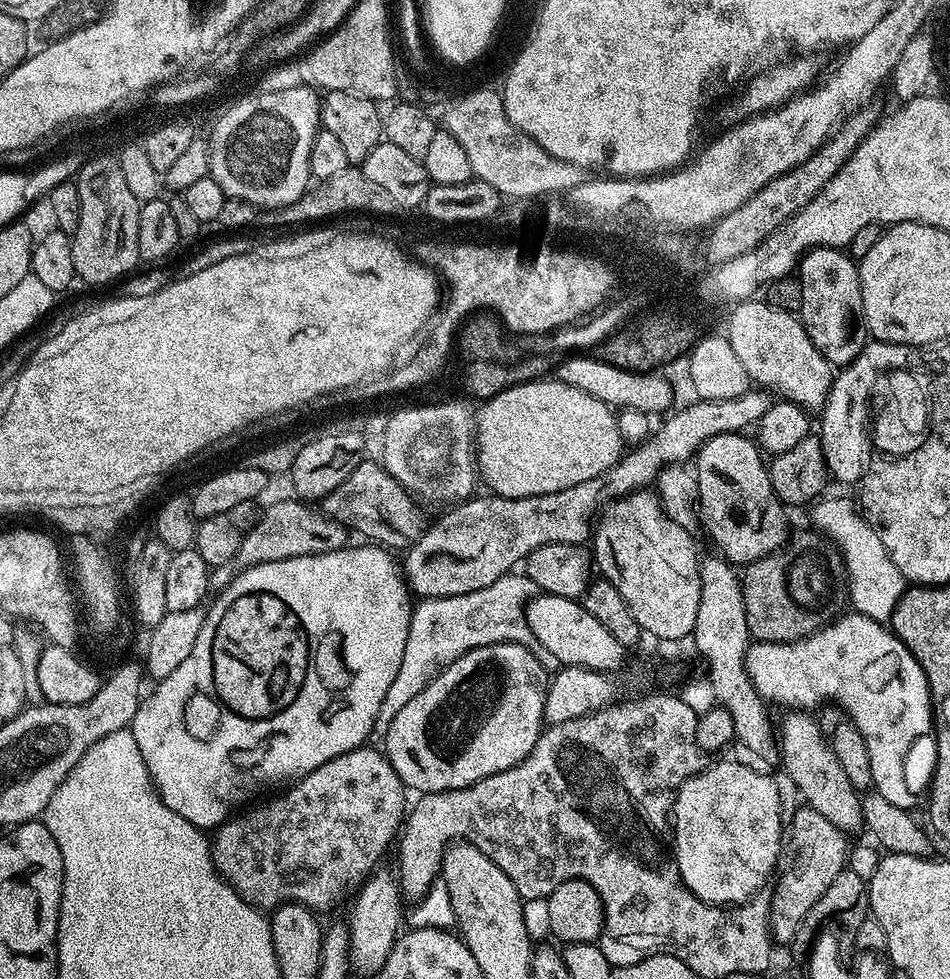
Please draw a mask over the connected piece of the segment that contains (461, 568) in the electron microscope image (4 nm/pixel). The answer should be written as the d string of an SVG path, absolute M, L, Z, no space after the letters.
M749 390L738 398L697 399L695 403L686 405L681 412L673 411L667 417L669 420L660 429L657 427L647 439L638 445L629 447L621 455L619 462L610 466L610 470L598 474L598 478L590 478L590 482L578 482L578 486L570 486L566 490L558 490L554 494L514 498L513 500L495 494L477 495L475 498L469 498L449 507L445 511L448 513L433 528L432 525L425 527L424 533L407 545L408 553L405 554L404 560L402 556L402 571L404 579L408 581L409 589L415 595L417 592L417 597L420 598L470 594L474 590L482 590L486 586L498 582L498 578L509 575L515 569L512 567L515 564L517 567L531 552L538 550L538 546L543 544L584 544L593 535L594 521L604 505L611 500L617 500L620 496L629 496L632 492L647 489L660 475L662 469L667 468L670 464L684 464L691 461L710 438L731 432L743 433L759 424L762 414L766 414L768 409L770 396L764 390Z

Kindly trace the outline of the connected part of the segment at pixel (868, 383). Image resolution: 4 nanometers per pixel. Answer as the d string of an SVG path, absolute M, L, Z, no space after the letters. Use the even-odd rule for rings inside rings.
M872 340L864 345L861 353L858 354L855 363L864 364L864 369L856 376L857 365L850 363L841 367L835 373L834 396L842 403L848 404L848 413L840 412L835 416L834 413L824 410L819 413L820 432L818 439L824 451L824 464L828 468L829 477L833 481L841 480L844 484L855 485L863 477L867 467L868 458L872 450L870 439L870 401L873 399L874 391L872 387L876 383L881 383L882 377L893 371L905 367L910 352L907 344L891 344L885 340ZM840 388L840 389L839 389ZM869 399L869 400L868 400ZM835 424L840 428L852 428L852 432L836 432Z

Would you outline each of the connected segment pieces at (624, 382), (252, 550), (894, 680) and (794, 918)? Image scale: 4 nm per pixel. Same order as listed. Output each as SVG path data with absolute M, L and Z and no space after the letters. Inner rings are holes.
M576 354L568 359L565 359L555 369L555 379L598 398L603 404L609 405L613 409L633 408L647 414L655 414L654 412L664 411L667 413L673 407L673 405L671 406L672 388L660 377L663 375L627 372L621 368L616 368L613 364L597 360L588 354Z
M299 499L276 500L268 509L261 511L257 524L248 532L243 533L240 549L236 554L235 563L241 569L253 568L255 564L278 562L286 558L302 558L333 552L339 548L349 547L349 529L338 523L334 518L325 516L323 511L314 509Z
M859 614L848 615L841 615L804 640L795 640L789 644L749 643L745 669L757 694L765 701L785 704L785 709L814 710L812 708L819 709L834 702L835 707L843 710L850 723L862 734L866 750L870 750L870 774L874 791L882 794L890 806L915 809L916 796L908 785L908 772L904 769L904 763L916 739L927 732L931 733L934 728L934 701L928 690L928 679L924 677L920 663L912 657L908 647L896 637L895 632L879 620L871 620Z
M809 806L801 807L792 816L792 833L787 833L782 867L774 880L776 889L770 892L772 905L768 926L772 929L772 939L777 945L791 945L814 902L818 902L818 898L826 894L830 882L834 882L834 878L845 871L850 851L850 840L845 833L840 832L829 819L818 814L817 810Z

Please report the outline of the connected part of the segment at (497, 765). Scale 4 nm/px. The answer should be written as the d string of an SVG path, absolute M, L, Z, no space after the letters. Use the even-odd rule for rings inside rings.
M511 642L471 648L452 664L441 667L431 681L424 685L424 689L418 694L414 694L414 698L410 698L410 702L406 702L406 706L402 706L402 710L398 710L398 714L394 714L387 734L382 737L382 751L394 766L394 770L404 784L405 789L412 791L413 788L416 794L423 794L426 792L445 792L446 790L465 788L482 778L490 778L490 774L498 774L502 770L510 770L510 766L522 762L522 758L526 758L530 754L530 750L534 750L544 724L544 707L548 697L550 672L549 669L542 666L540 656L537 653L532 653L532 650L529 645Z

